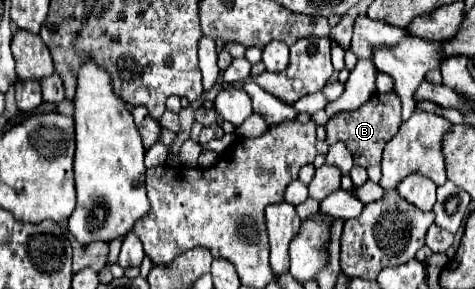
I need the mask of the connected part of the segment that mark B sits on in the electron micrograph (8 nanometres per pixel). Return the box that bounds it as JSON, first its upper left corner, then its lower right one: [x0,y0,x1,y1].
[325,94,403,168]

